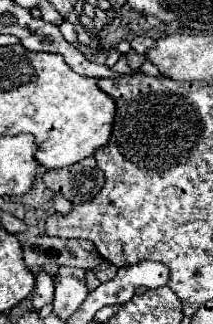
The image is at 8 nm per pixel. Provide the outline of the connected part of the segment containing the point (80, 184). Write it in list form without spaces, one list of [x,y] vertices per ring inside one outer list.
[[[89,156],[83,162],[77,162],[69,168],[47,170],[43,174],[43,182],[55,194],[61,192],[69,202],[81,204],[95,198],[95,194],[99,194],[99,190],[103,188],[105,176],[99,170],[95,158]]]

